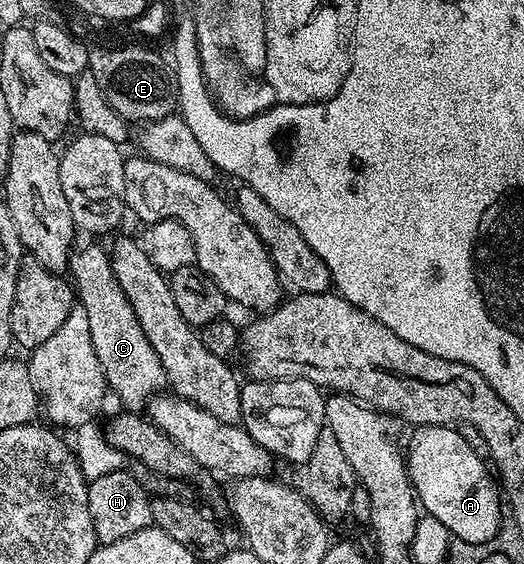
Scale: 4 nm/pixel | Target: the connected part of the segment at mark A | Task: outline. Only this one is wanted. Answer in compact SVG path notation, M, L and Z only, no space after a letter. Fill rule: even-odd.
M427 424L418 427L416 432L419 439L425 440L424 511L437 518L447 528L450 537L463 542L487 542L500 530L503 515L503 496L499 491L498 481L491 475L490 465L481 460L479 454L475 454L475 450L471 450L471 446L467 446L467 442L461 437L460 431L456 427Z

